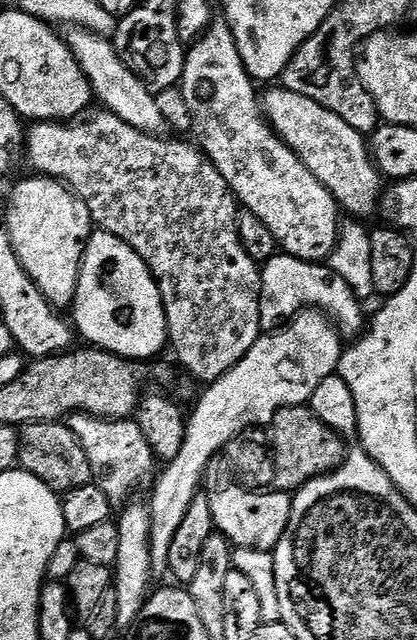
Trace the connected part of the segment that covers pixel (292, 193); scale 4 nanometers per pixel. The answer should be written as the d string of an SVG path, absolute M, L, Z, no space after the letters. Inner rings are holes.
M211 19L205 34L186 48L180 87L184 102L188 102L188 110L192 114L192 136L197 147L205 152L216 170L220 170L239 205L245 211L256 214L256 218L260 218L260 222L264 222L264 226L272 230L272 238L276 238L279 249L285 255L315 262L329 261L334 247L338 245L338 203L320 182L320 178L316 178L316 174L312 174L312 170L308 170L308 166L300 162L298 155L267 124L262 114L260 92L254 89L257 88L256 82L248 74L244 58L240 58L236 38L225 19Z

